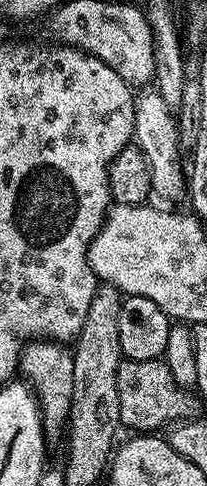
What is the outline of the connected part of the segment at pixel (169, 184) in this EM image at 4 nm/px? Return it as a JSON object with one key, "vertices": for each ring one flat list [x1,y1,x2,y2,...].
{"vertices":[[146,87,141,90,134,98,134,136,132,138,133,144,138,146,140,152,144,155,144,159,148,159,148,167,150,168,150,192,156,198,159,197,159,202,162,203,170,203,166,201,174,201,177,199,178,196,185,194,188,189,188,173,187,170,184,168,182,169,182,156,184,156,184,150,181,145,178,143,178,123,175,117,175,114,172,110,168,107,168,103,164,103,164,99,162,96,159,95,157,88,154,87]]}

